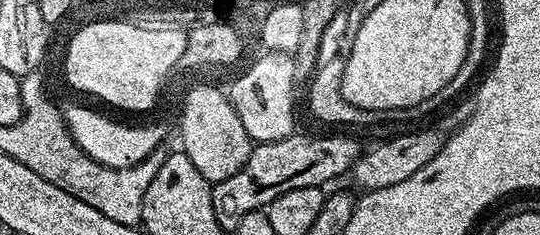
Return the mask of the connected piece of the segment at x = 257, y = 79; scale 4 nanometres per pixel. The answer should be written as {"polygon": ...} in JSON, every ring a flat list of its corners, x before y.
{"polygon":[[266,53,263,59,258,59,231,87,228,87,230,102,233,103,248,137,255,143,280,141,284,137,295,134,294,127,294,60,286,53]]}

